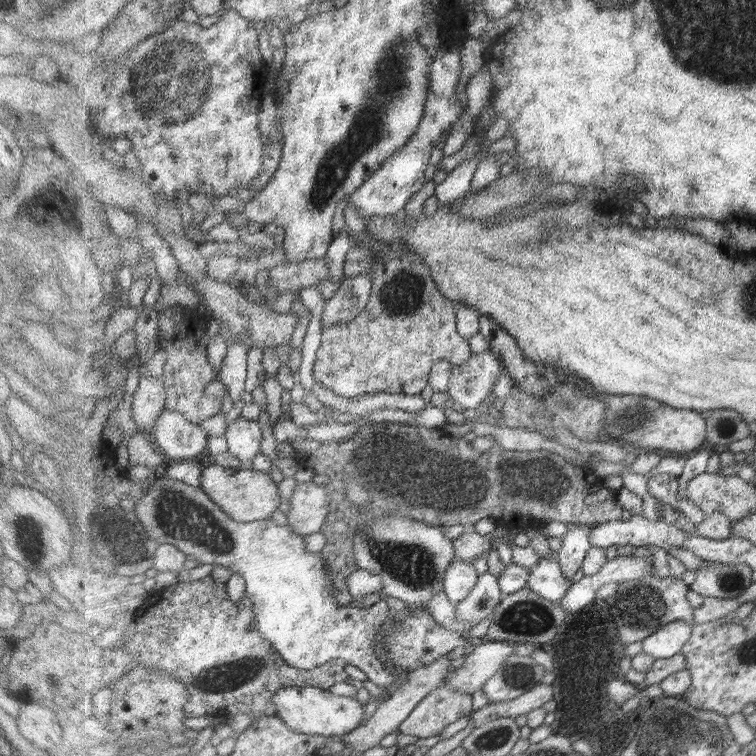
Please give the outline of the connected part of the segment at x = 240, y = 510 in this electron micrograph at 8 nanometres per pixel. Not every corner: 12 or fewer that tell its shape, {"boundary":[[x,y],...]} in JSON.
{"boundary":[[217,464],[200,487],[241,523],[283,502],[269,472]]}

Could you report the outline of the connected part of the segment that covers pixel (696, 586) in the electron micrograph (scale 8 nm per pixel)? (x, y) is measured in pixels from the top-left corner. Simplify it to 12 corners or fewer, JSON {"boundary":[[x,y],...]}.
{"boundary":[[704,560],[690,586],[702,597],[739,598],[753,584],[746,564]]}

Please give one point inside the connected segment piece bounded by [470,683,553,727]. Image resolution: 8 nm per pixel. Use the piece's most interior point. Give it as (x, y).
(541, 694)

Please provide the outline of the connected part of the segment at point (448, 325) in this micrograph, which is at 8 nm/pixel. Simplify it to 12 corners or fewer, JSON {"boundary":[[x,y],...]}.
{"boundary":[[409,248],[371,252],[367,309],[322,324],[314,378],[346,401],[421,394],[474,355]]}

